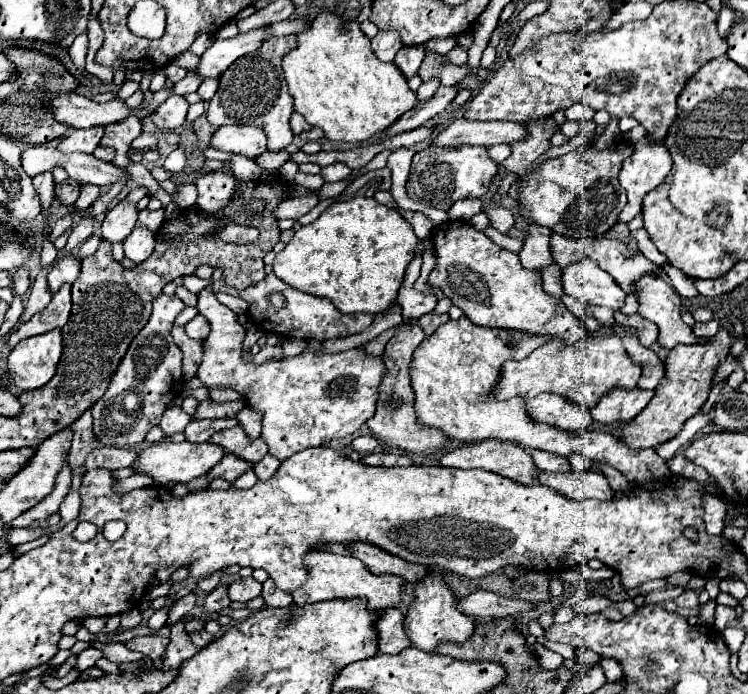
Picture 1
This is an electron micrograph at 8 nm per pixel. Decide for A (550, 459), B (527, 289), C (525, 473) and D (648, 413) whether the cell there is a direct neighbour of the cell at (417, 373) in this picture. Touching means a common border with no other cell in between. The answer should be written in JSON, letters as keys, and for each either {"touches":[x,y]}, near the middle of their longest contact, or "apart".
{"A":{"touches":[548,451]},"B":{"touches":[504,328]},"C":{"touches":[500,440]},"D":{"touches":[631,448]}}

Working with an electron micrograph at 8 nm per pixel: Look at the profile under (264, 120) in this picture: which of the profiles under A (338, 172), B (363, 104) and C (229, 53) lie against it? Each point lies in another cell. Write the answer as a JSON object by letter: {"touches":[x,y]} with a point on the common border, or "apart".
{"A":"apart","B":{"touches":[284,74]},"C":{"touches":[243,55]}}

